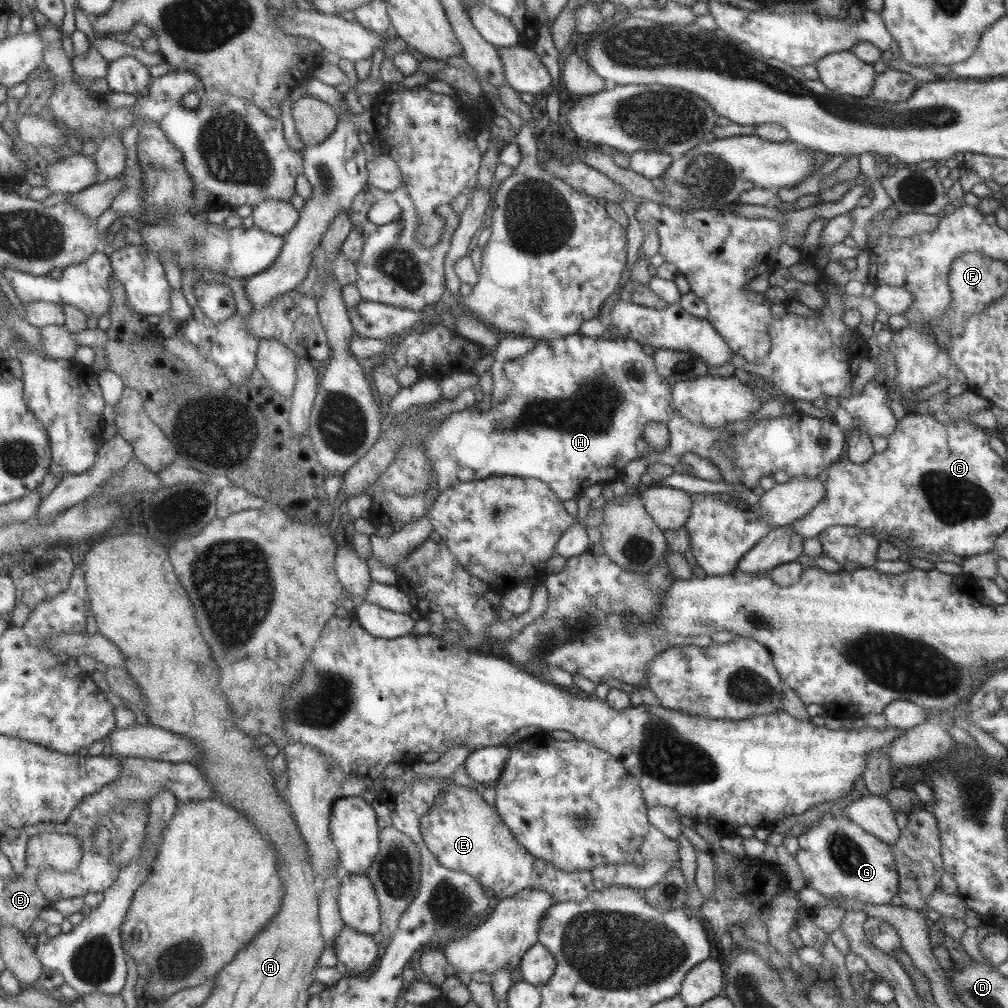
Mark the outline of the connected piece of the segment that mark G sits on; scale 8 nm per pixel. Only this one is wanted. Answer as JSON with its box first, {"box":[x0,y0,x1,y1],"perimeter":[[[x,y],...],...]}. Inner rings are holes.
{"box":[795,809,898,904],"perimeter":[[[832,809],[820,821],[797,829],[799,843],[795,859],[805,876],[805,884],[826,898],[834,895],[870,904],[890,904],[898,892],[898,871],[890,845],[852,822],[842,810]]]}

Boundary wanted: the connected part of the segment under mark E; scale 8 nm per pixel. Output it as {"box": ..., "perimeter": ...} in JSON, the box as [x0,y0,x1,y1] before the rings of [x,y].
{"box":[420,780,595,903],"perimeter":[[[452,780],[445,793],[420,818],[420,827],[427,848],[444,868],[472,875],[499,900],[510,898],[526,888],[534,888],[552,894],[556,903],[582,902],[595,891],[590,870],[564,872],[532,856],[516,841],[494,804],[488,804],[480,792],[458,787]]]}

